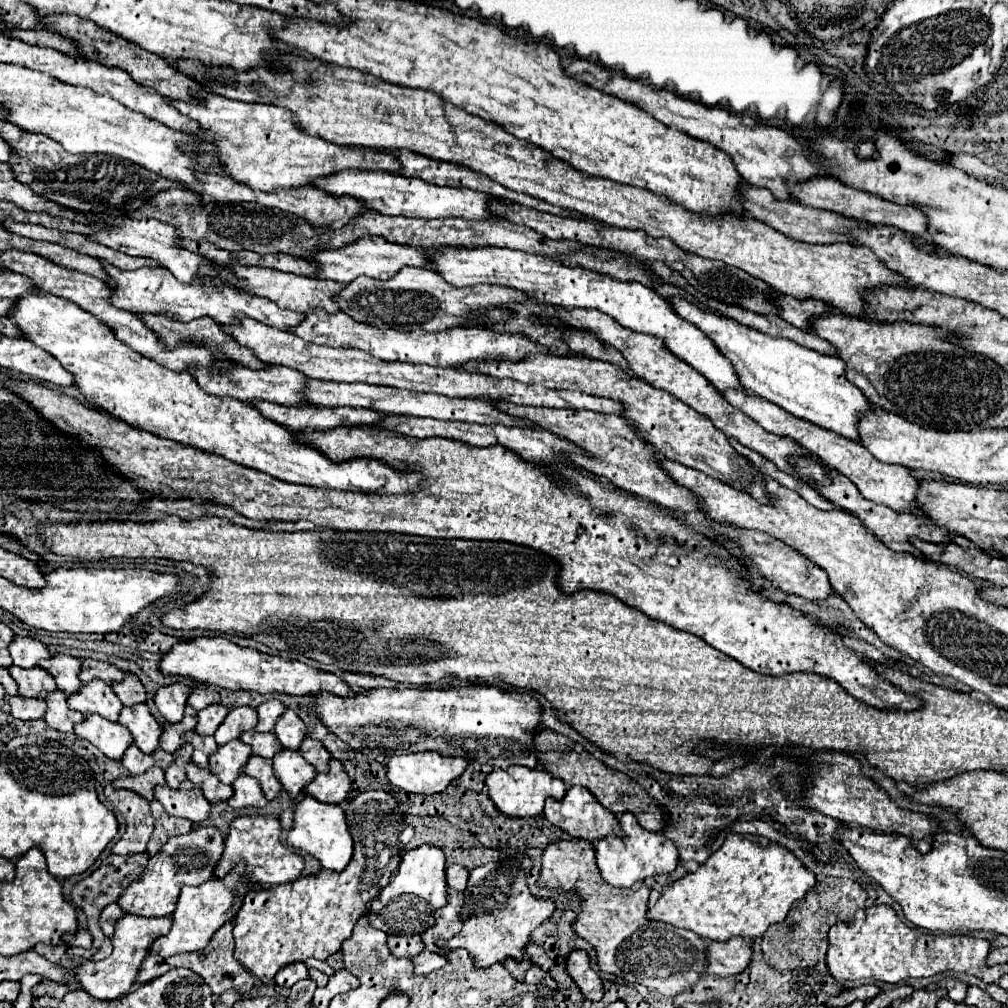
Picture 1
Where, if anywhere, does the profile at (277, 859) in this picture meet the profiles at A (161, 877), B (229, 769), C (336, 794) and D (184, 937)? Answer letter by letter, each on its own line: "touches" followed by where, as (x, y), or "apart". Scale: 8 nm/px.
A: touches (220, 856)
B: apart
C: apart
D: touches (244, 873)

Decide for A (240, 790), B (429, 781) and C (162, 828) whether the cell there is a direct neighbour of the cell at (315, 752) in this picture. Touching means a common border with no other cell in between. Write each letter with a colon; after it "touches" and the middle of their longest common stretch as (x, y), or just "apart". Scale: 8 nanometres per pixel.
A: apart
B: apart
C: apart

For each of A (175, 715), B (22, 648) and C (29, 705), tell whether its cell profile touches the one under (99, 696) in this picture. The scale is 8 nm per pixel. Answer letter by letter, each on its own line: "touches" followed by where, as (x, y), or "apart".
A: apart
B: apart
C: apart

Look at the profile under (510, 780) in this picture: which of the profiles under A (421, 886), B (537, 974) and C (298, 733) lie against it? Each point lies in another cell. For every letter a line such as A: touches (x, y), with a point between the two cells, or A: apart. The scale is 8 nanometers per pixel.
A: apart
B: apart
C: apart

